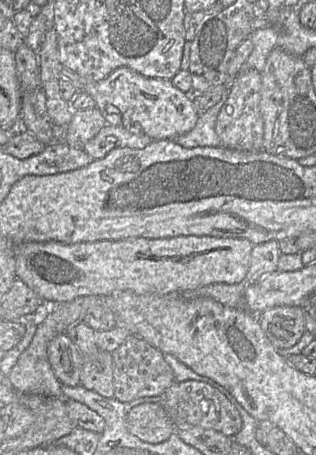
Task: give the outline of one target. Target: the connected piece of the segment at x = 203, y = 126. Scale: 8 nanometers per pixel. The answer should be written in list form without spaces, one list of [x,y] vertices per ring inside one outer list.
[[[226,82],[225,85],[226,90],[221,100],[203,115],[198,116],[195,127],[191,131],[172,140],[184,148],[222,147],[221,140],[215,131],[215,123],[220,110],[228,98],[232,82]]]

